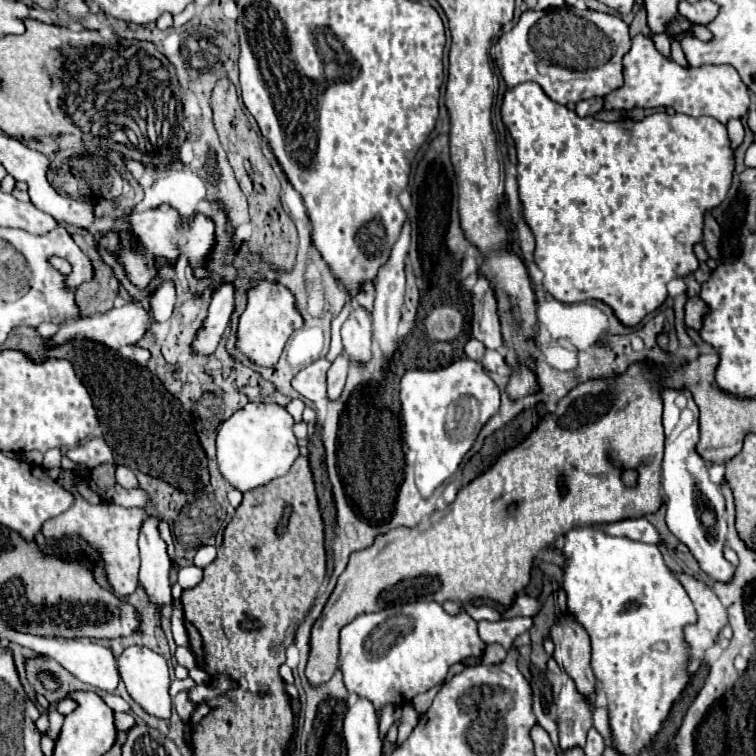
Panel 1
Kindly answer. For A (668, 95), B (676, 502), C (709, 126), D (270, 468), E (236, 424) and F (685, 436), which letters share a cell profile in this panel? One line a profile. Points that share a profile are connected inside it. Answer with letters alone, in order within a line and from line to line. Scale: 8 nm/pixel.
A
B F
C
D E

